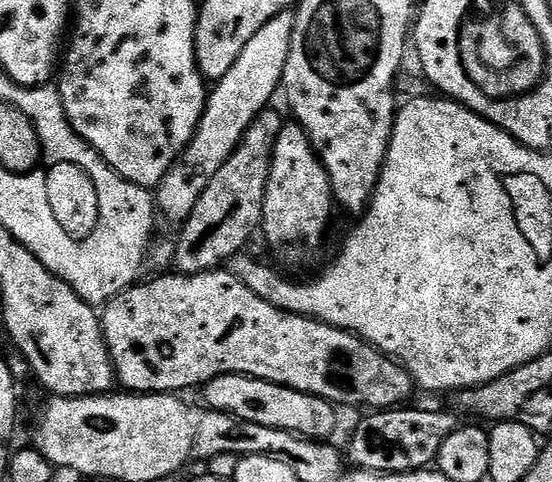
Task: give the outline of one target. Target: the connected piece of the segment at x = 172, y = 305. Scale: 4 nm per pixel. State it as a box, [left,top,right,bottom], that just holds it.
[100,268,415,411]

